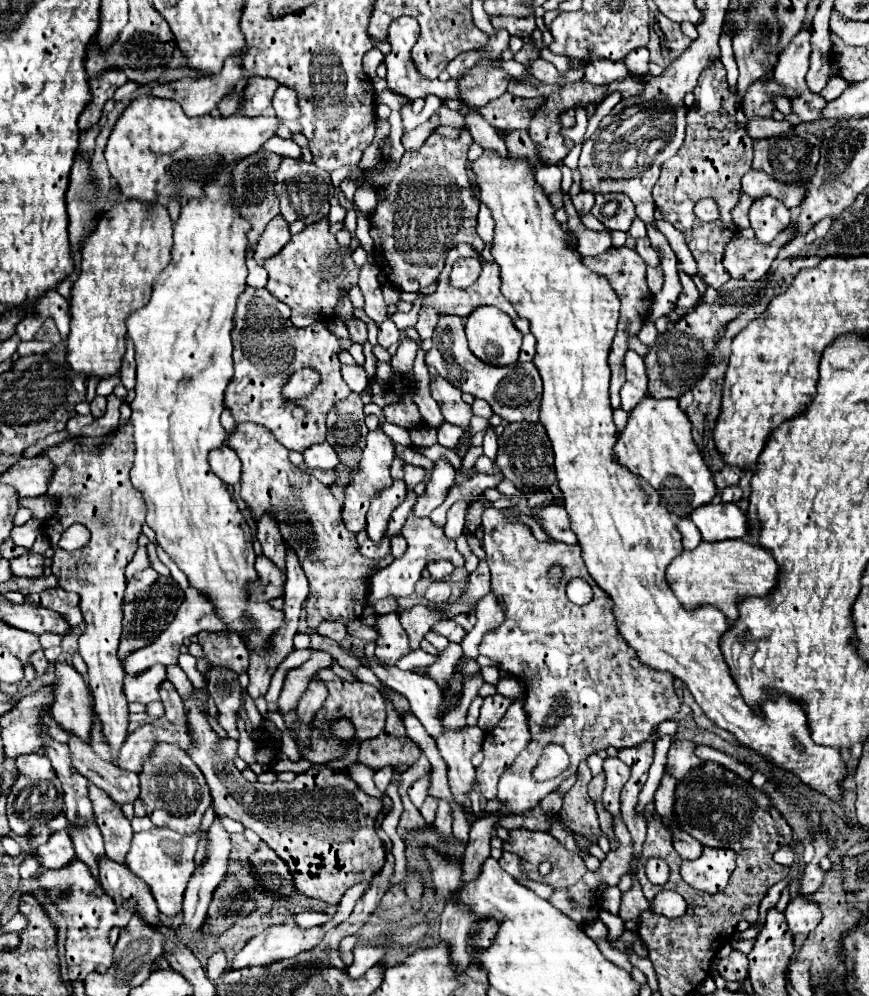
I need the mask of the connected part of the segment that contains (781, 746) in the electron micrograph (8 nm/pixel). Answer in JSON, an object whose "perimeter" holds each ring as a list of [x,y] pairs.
{"perimeter":[[[484,150],[482,156],[472,164],[472,168],[480,186],[480,202],[492,210],[492,218],[496,222],[492,254],[496,264],[500,266],[502,294],[508,296],[520,318],[530,320],[530,332],[538,342],[534,366],[538,368],[544,382],[540,422],[544,424],[554,448],[554,468],[558,476],[558,486],[564,494],[564,508],[570,518],[570,528],[574,530],[582,546],[588,574],[612,600],[612,612],[616,616],[620,634],[624,636],[628,646],[636,650],[638,658],[644,664],[656,670],[672,672],[676,678],[680,678],[692,692],[696,704],[716,726],[734,734],[740,744],[752,748],[770,764],[796,774],[806,786],[840,804],[844,800],[842,782],[848,772],[840,750],[814,744],[808,732],[806,712],[790,696],[776,696],[766,700],[764,706],[760,706],[762,716],[758,716],[744,702],[720,650],[722,634],[732,628],[724,612],[712,608],[710,604],[686,610],[666,582],[668,564],[684,550],[682,534],[676,528],[678,518],[660,506],[660,496],[654,488],[648,488],[648,484],[636,480],[636,476],[624,472],[624,468],[616,464],[614,444],[618,430],[614,426],[612,406],[608,400],[608,352],[616,334],[620,314],[620,300],[614,288],[604,276],[592,272],[590,268],[584,268],[578,250],[568,248],[570,232],[562,230],[562,224],[554,218],[556,208],[550,204],[544,188],[536,182],[534,166],[528,160],[516,160],[510,156],[504,158],[494,150]]]}

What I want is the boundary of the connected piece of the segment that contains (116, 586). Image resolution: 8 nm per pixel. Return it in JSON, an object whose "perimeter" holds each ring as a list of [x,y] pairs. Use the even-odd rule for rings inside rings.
{"perimeter":[[[128,424],[122,430],[116,430],[104,438],[84,438],[76,436],[72,440],[66,440],[54,448],[44,450],[44,456],[48,456],[56,464],[56,472],[52,476],[48,496],[54,496],[60,500],[60,506],[56,514],[46,520],[46,536],[54,548],[54,564],[52,564],[52,574],[58,578],[58,586],[64,590],[72,590],[80,594],[80,608],[84,614],[86,622],[86,632],[80,636],[80,656],[88,666],[88,684],[94,696],[94,710],[100,720],[102,732],[104,732],[104,742],[112,748],[112,764],[116,766],[116,752],[120,752],[120,744],[124,744],[124,736],[128,730],[128,700],[124,696],[124,668],[122,662],[118,660],[118,642],[120,642],[120,632],[122,632],[122,598],[124,598],[124,588],[126,588],[126,578],[124,578],[124,568],[128,562],[134,558],[134,552],[138,548],[138,536],[140,528],[144,522],[144,512],[146,504],[144,498],[140,496],[140,490],[132,486],[130,482],[130,468],[134,460],[134,448],[132,448],[132,424]],[[72,524],[84,524],[92,538],[90,542],[74,552],[58,550],[58,540],[60,534],[72,526]]]}

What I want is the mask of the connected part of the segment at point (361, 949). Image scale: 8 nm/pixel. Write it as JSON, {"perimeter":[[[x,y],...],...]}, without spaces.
{"perimeter":[[[374,944],[356,946],[354,948],[354,962],[350,966],[350,976],[360,978],[368,968],[372,968],[384,956],[386,956],[386,946],[374,946]]]}

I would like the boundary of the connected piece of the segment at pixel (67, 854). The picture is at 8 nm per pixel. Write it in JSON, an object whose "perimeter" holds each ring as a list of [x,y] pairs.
{"perimeter":[[[54,832],[48,844],[40,846],[40,862],[44,868],[64,868],[72,860],[76,860],[76,852],[72,848],[72,838],[68,832]]]}

